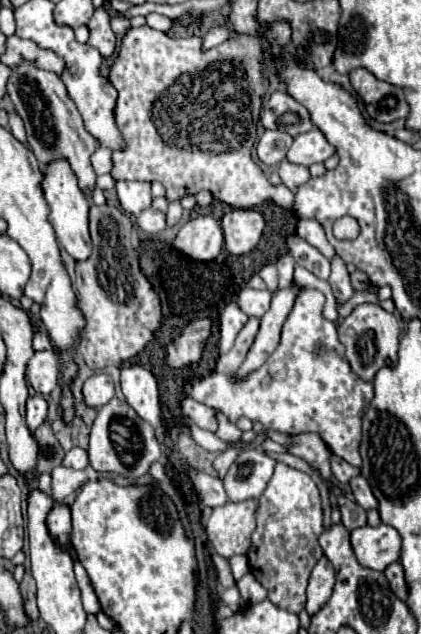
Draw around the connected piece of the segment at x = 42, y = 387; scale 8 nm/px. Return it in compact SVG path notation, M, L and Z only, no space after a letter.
M53 349L37 351L27 363L27 381L41 395L51 395L59 387L59 359Z

